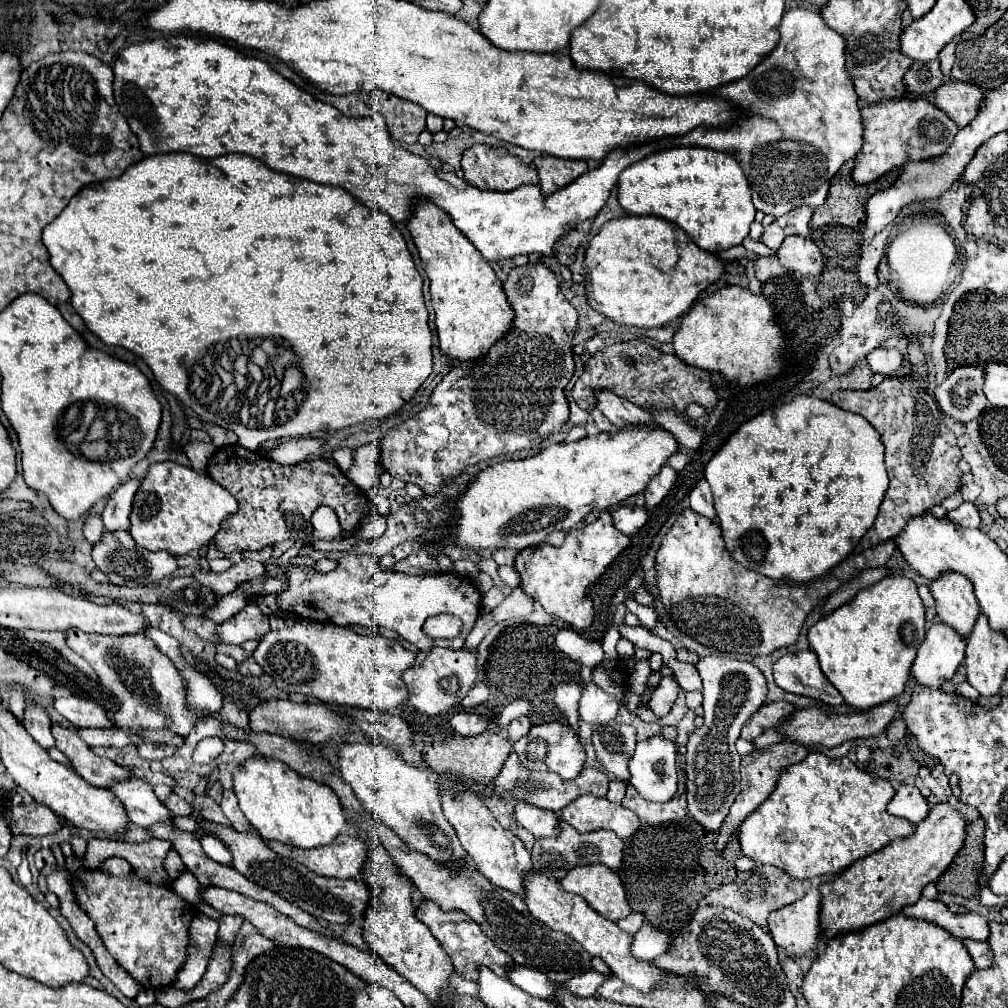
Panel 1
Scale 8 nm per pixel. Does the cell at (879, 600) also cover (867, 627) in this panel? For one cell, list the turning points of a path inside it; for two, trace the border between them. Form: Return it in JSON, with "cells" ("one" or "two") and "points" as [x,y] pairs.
{"cells":"one","points":[[884,616]]}

